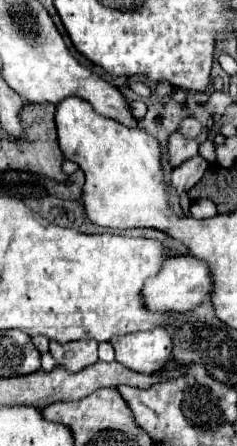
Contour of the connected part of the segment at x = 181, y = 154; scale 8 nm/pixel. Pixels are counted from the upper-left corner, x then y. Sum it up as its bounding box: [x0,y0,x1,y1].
[169,131,199,167]

